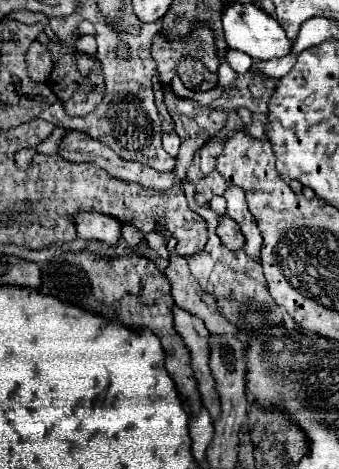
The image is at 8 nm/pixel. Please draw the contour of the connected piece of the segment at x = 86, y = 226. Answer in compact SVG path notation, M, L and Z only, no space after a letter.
M82 213L76 217L78 237L90 241L102 241L110 247L118 245L122 239L122 225L120 221L104 215L104 213Z

